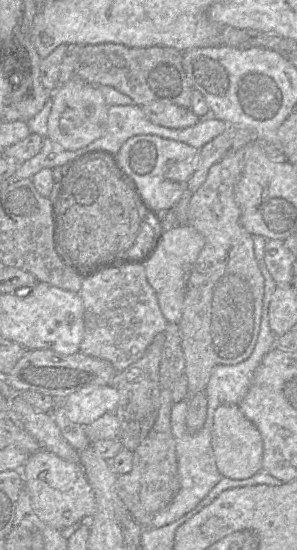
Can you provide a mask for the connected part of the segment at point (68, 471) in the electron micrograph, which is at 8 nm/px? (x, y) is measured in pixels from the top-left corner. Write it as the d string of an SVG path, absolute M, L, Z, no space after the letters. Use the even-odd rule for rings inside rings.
M43 448L28 458L21 472L24 479L24 488L30 496L35 512L51 528L64 530L87 516L93 516L96 512L95 496L80 464L68 462Z

